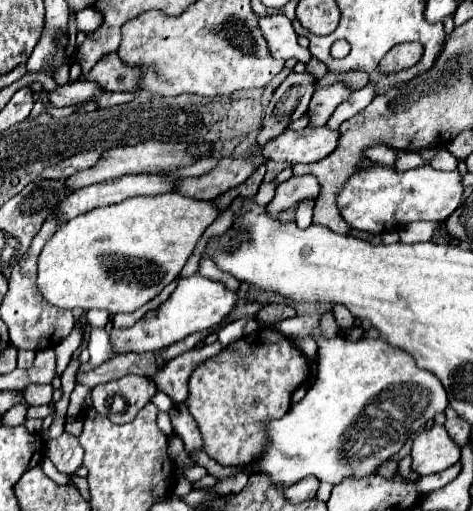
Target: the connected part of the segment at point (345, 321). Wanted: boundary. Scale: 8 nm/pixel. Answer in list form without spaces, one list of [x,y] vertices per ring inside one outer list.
[[[334,306],[334,308],[332,308],[332,312],[334,312],[336,324],[338,324],[340,328],[352,328],[354,318],[352,318],[352,314],[350,314],[344,306]]]

